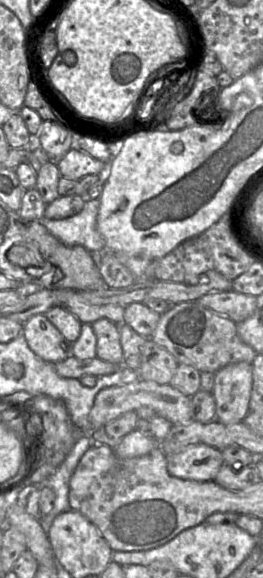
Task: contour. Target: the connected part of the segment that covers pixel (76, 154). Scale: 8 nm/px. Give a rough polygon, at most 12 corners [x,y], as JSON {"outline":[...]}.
{"outline":[[71,148],[55,162],[61,176],[104,174],[107,163]]}

